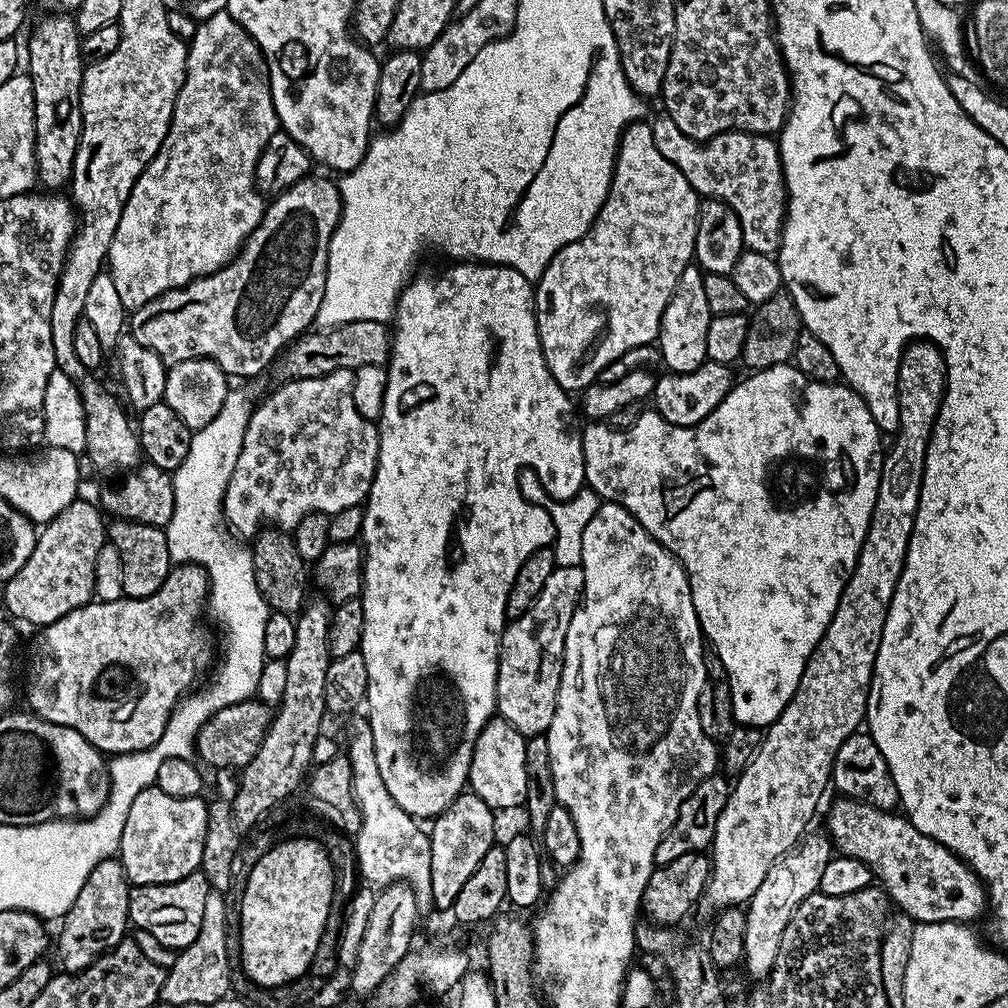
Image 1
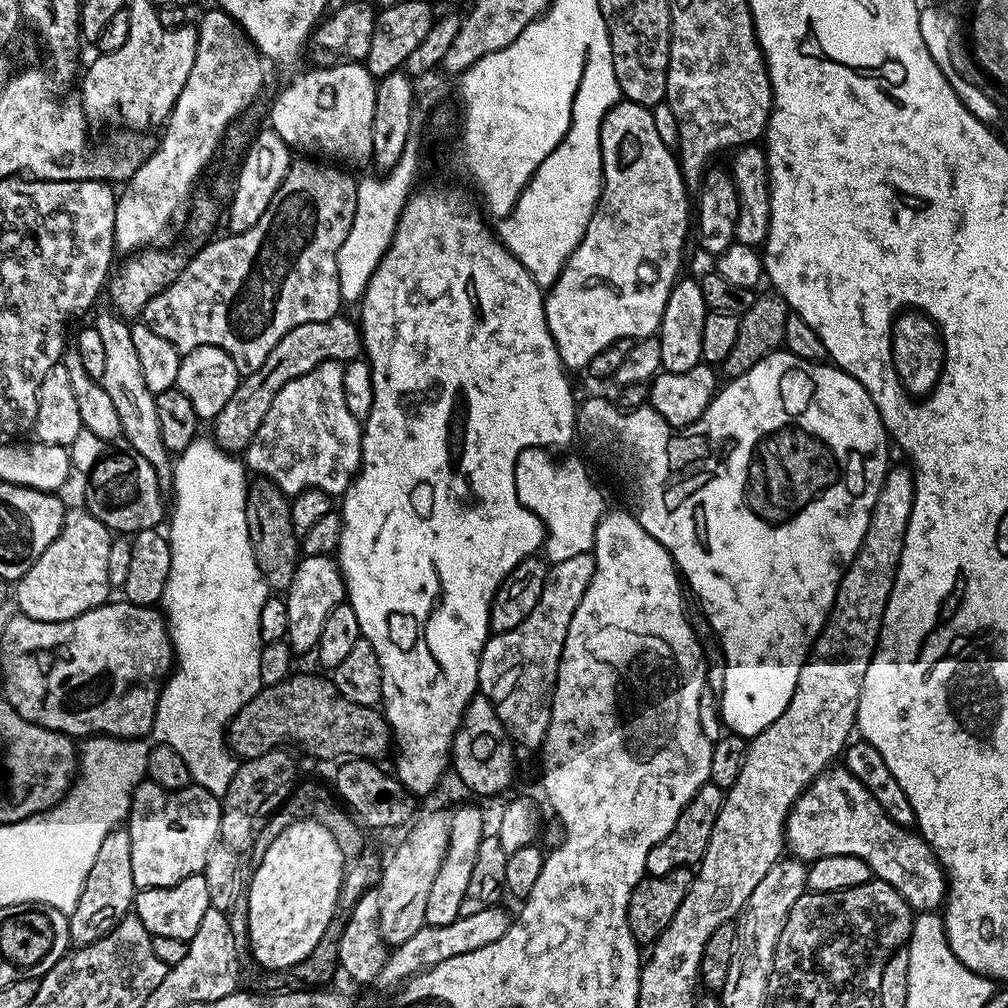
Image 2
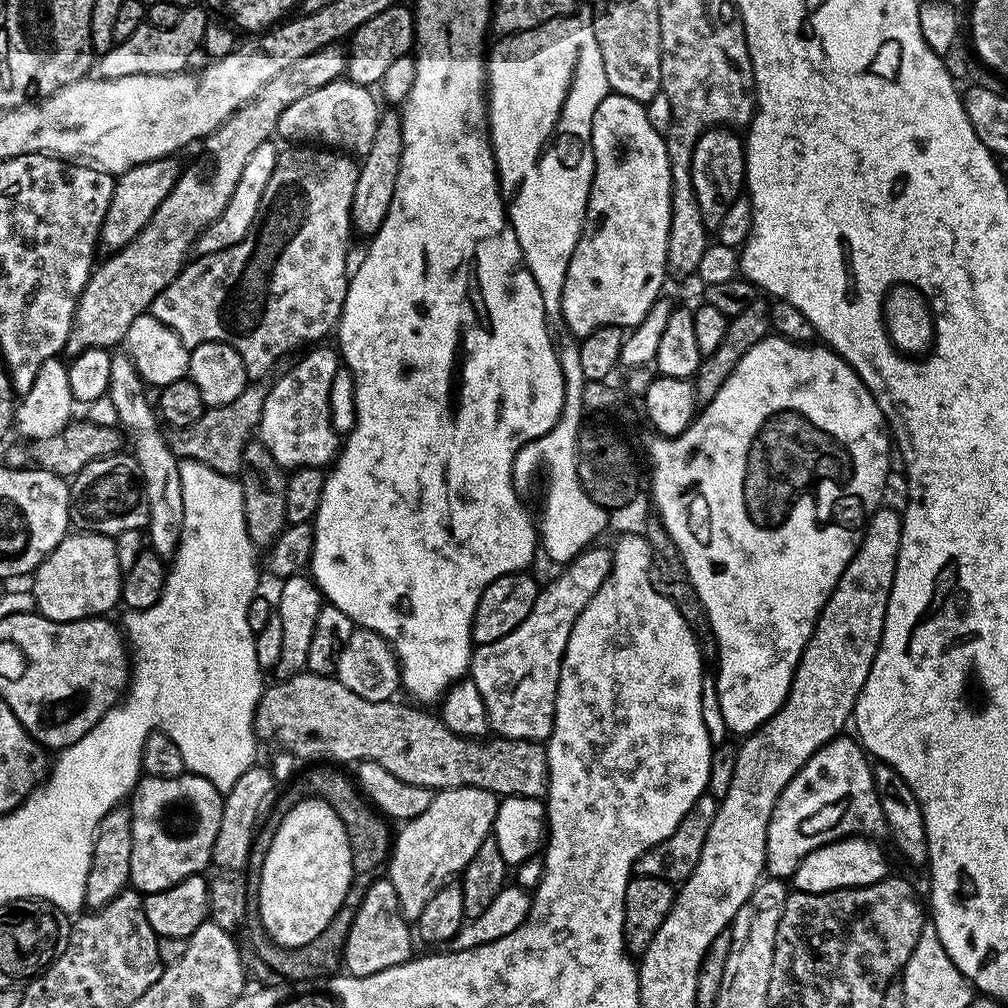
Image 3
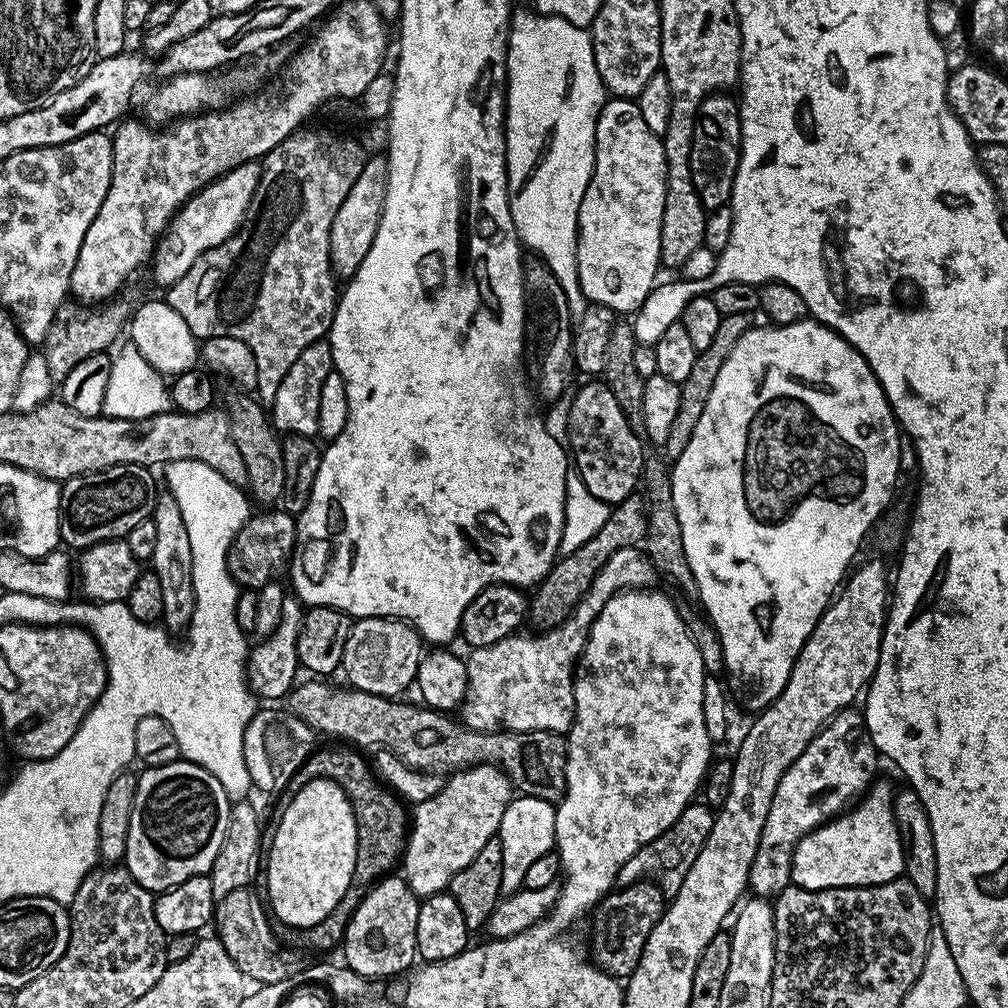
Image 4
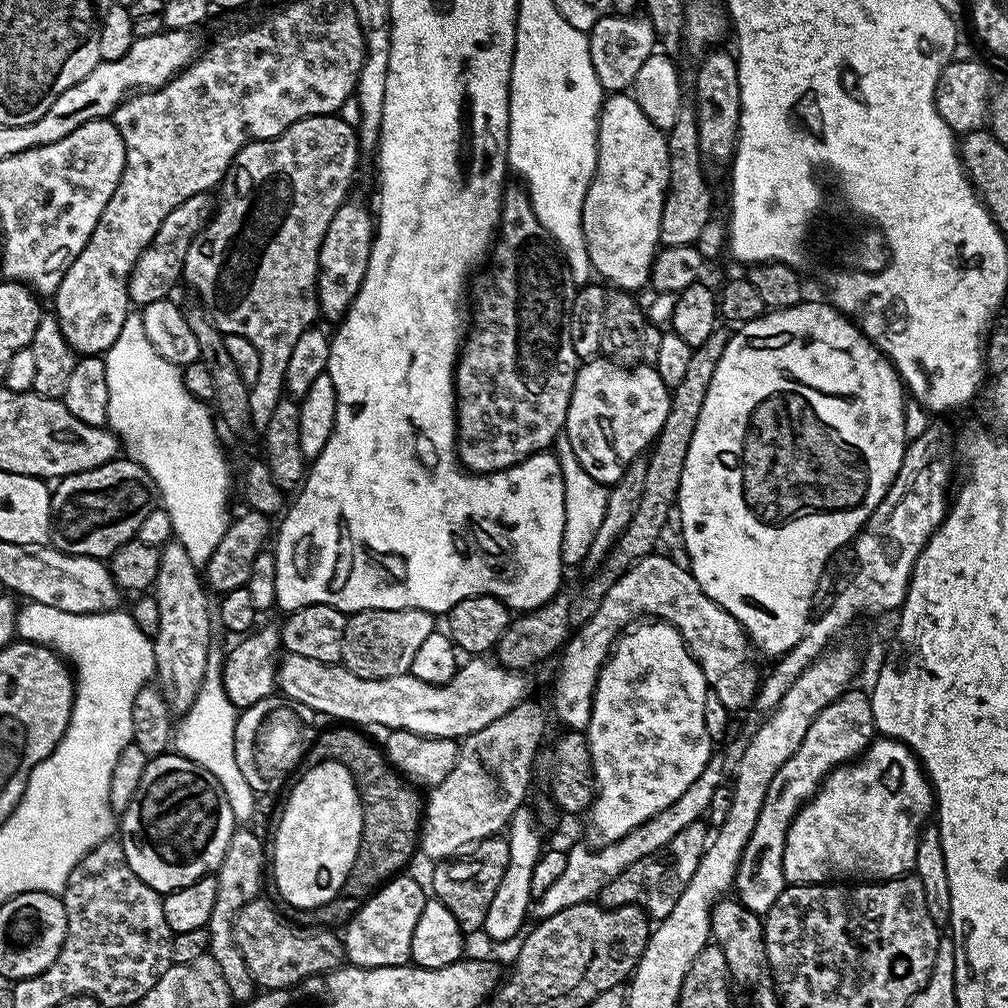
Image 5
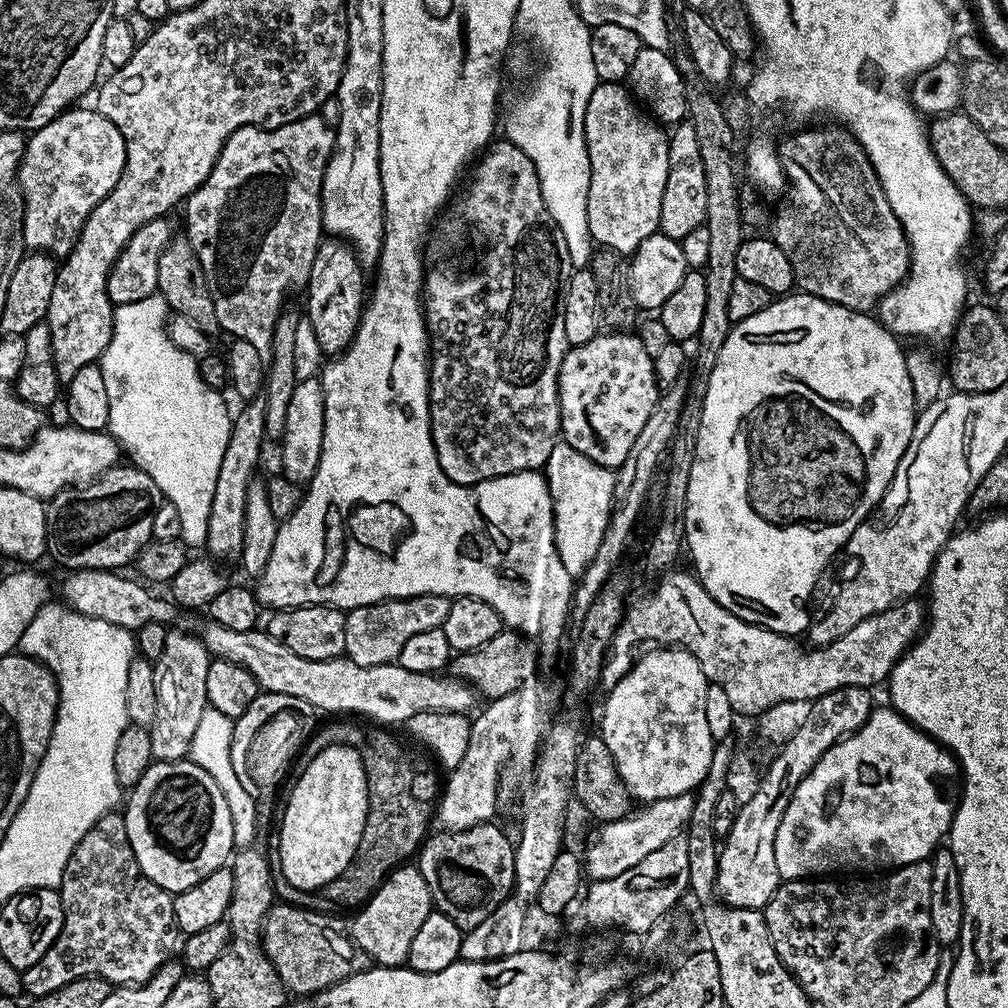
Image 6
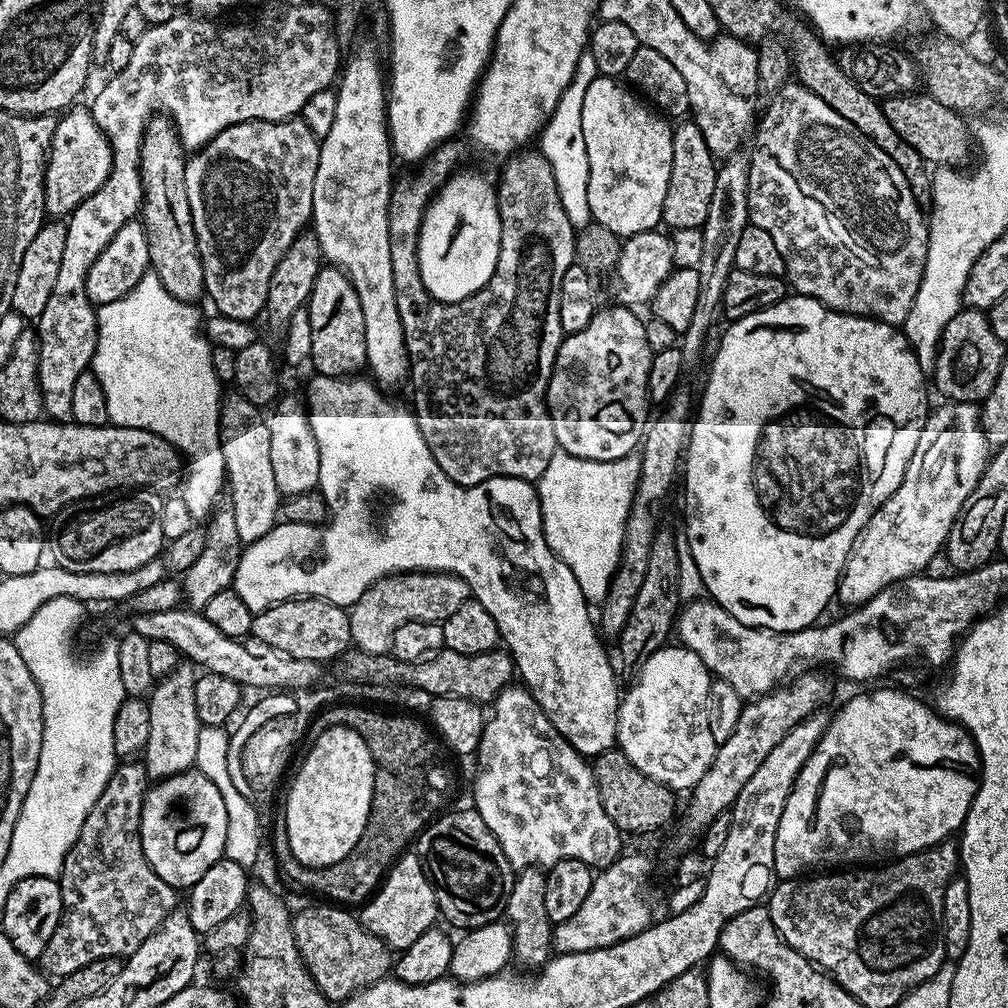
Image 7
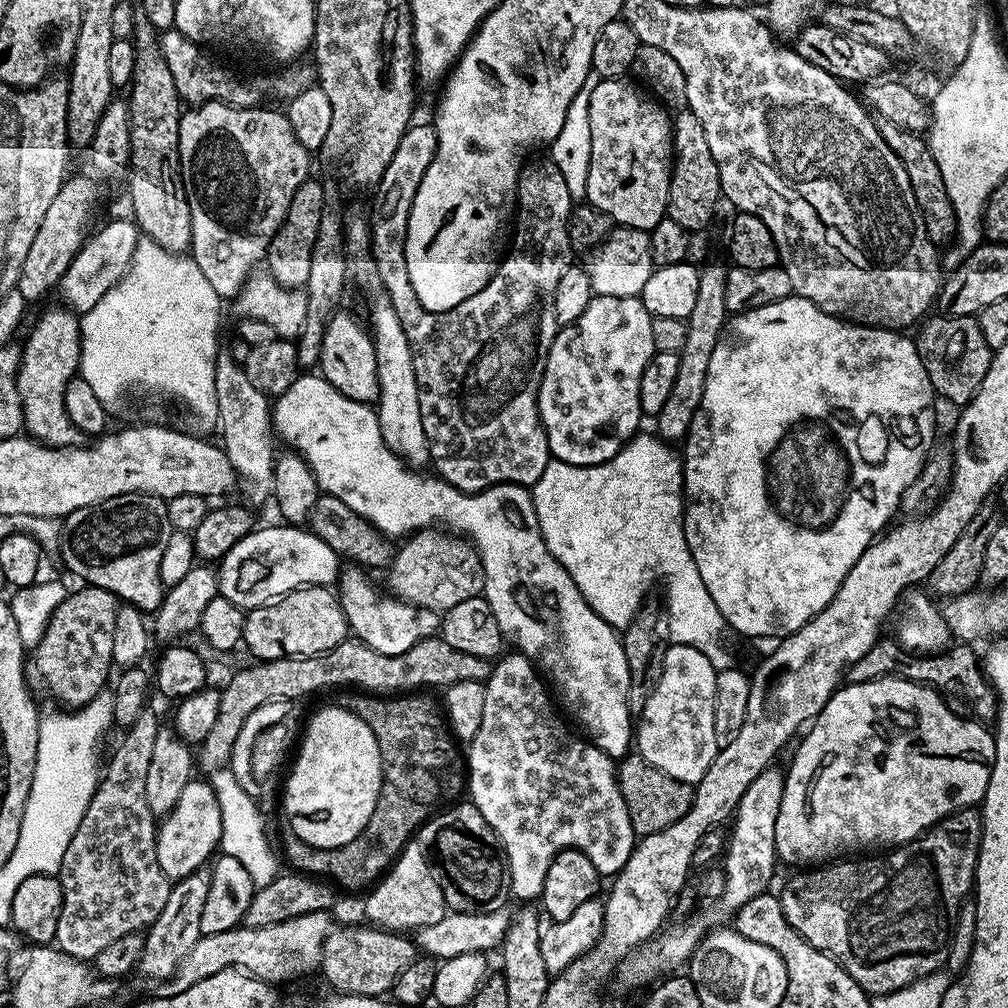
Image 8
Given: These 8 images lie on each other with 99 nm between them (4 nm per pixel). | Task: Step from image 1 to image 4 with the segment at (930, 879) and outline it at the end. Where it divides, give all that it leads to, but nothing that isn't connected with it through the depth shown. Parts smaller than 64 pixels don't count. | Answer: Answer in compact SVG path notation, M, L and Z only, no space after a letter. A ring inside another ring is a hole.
M855 707L843 708L837 716L833 716L812 739L810 746L798 754L790 770L786 770L778 782L778 790L770 802L770 814L766 814L766 826L758 842L758 850L750 866L748 882L757 897L768 898L790 887L792 855L798 842L827 820L841 815L853 801L868 791L877 775L876 760L878 753L868 736L864 713Z

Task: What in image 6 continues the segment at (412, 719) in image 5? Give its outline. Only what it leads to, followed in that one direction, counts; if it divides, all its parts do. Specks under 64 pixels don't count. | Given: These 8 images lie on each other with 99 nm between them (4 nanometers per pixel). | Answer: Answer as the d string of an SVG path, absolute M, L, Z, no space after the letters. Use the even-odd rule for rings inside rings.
M205 623L202 639L204 645L208 647L209 653L217 660L229 660L254 674L254 678L259 682L261 689L265 692L277 692L298 698L302 702L310 702L321 713L336 712L332 714L352 714L357 712L360 716L369 716L369 721L380 726L392 726L388 724L403 725L414 714L423 712L462 712L467 713L468 707L475 700L478 700L477 693L470 685L463 680L457 680L448 674L433 674L430 672L415 672L406 670L399 662L394 664L379 664L378 666L358 666L358 662L347 658L337 658L335 660L311 660L302 658L294 654L282 642L275 640L264 630L226 630L226 626Z

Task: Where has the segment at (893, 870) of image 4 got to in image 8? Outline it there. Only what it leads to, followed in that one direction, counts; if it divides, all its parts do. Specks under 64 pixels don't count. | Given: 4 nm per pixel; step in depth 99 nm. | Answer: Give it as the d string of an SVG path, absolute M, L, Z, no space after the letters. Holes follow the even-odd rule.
M883 676L865 684L848 682L837 688L836 693L826 702L824 709L817 714L815 720L811 721L807 731L799 737L800 745L792 756L792 765L786 768L782 806L774 830L776 855L783 863L785 860L788 864L800 864L796 866L823 866L841 858L852 858L857 854L867 853L869 850L898 848L902 844L909 844L952 812L961 812L964 808L971 808L983 801L996 753L995 735L989 729L987 732L984 729L987 727L975 719L963 720L962 717L955 716L948 709L947 702L940 696L943 695L937 689L929 688L926 684L916 684L912 680L904 680L900 676Z

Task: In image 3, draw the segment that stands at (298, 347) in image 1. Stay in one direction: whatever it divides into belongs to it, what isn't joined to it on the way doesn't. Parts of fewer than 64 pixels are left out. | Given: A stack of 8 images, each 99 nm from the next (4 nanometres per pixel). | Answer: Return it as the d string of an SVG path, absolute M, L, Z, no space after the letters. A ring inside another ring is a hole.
M252 382L238 394L238 398L234 398L234 402L226 402L226 406L217 408L205 407L202 418L198 418L194 426L177 428L171 433L172 451L181 461L205 464L223 476L239 477L242 454L257 431L267 393L268 388L263 383Z

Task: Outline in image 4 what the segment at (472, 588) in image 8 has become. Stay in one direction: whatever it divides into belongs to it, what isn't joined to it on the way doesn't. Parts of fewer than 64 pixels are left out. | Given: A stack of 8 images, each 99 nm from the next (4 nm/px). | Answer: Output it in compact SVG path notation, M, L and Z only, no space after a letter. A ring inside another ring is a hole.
M361 616L348 629L343 675L348 675L347 683L357 692L399 697L404 694L400 692L413 687L422 655L420 647L420 634L411 624L386 616Z

